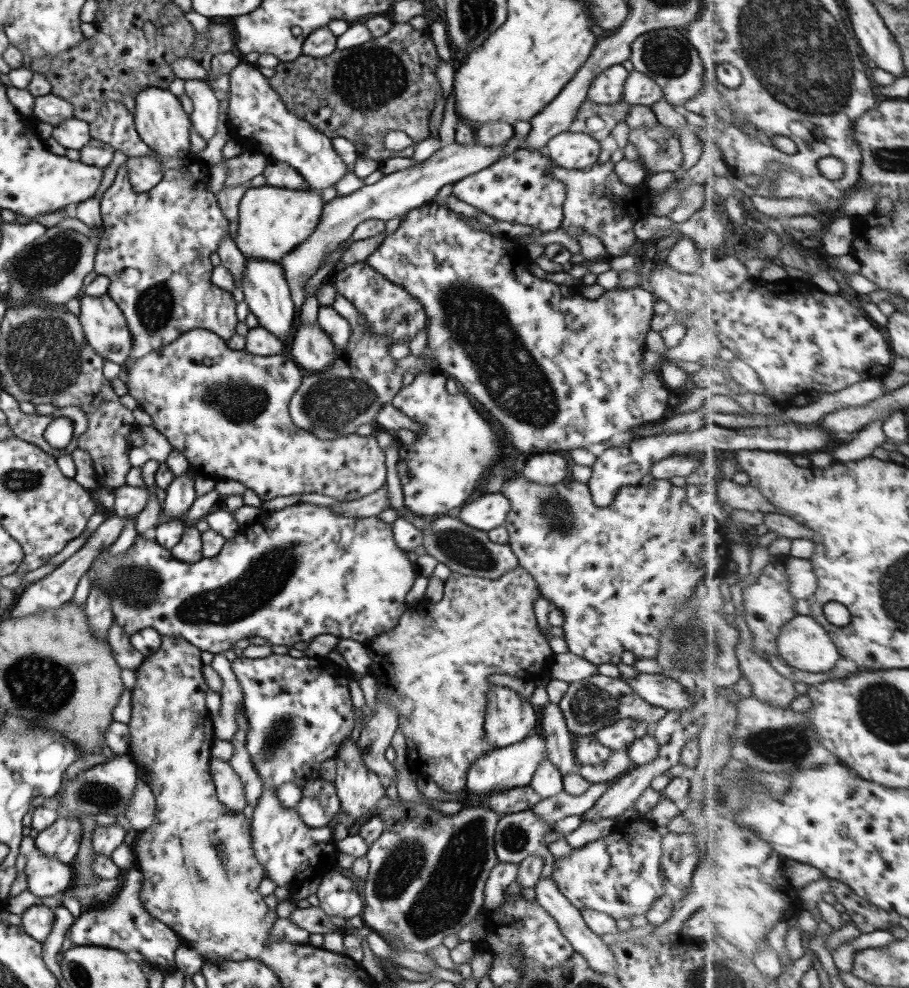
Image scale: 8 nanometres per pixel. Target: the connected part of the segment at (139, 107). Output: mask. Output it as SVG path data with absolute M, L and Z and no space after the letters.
M156 86L142 89L135 96L133 119L140 138L158 156L182 156L190 151L191 120L182 109L180 100L171 91Z

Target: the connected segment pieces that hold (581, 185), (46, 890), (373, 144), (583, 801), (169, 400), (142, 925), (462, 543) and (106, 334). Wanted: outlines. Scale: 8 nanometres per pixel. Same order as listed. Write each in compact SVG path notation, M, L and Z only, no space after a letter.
M611 160L603 164L594 163L580 170L554 165L547 172L554 180L561 180L566 187L563 219L559 226L566 230L566 234L575 238L581 234L591 234L602 241L605 252L612 257L622 256L634 246L637 237L632 227L636 218L632 216L632 201L628 194L632 186L622 184Z
M37 848L27 856L25 874L28 879L28 890L38 899L56 896L59 892L62 894L73 886L74 874L71 864L64 864L57 858L44 856Z
M395 23L384 36L373 38L354 48L336 49L324 58L300 55L290 62L280 61L274 68L274 76L269 79L269 83L277 91L286 108L331 139L342 136L342 132L346 132L346 136L366 134L368 144L362 144L362 148L368 152L366 157L376 161L411 158L414 154L413 148L404 148L400 152L384 148L384 134L388 130L404 130L414 144L428 138L429 117L437 104L437 98L443 94L436 77L440 59L428 28L414 29L410 23Z
M613 782L594 783L582 796L570 796L565 791L561 791L555 796L542 799L532 808L532 813L540 817L546 825L550 825L552 830L556 824L568 816L581 816L602 797L602 794L610 788Z
M200 328L184 332L177 340L162 347L162 349L148 353L148 355L137 358L130 368L126 368L128 381L126 385L129 389L130 396L138 401L140 409L144 410L152 419L156 430L160 431L173 446L179 450L188 459L190 469L197 476L207 476L215 481L220 479L237 480L253 490L263 501L278 498L278 496L292 496L292 494L324 494L332 496L338 500L358 500L371 492L376 492L379 488L386 485L386 463L385 451L380 448L376 442L375 433L362 436L356 432L346 435L337 436L332 440L322 440L314 436L311 432L296 426L289 414L289 404L293 394L300 388L304 371L293 361L287 352L278 353L272 356L253 355L246 350L234 351L228 348L227 342L214 332L209 332Z
M138 868L123 870L120 876L122 886L118 892L110 897L101 898L104 903L97 903L97 900L89 906L85 906L81 915L75 918L71 924L70 938L74 942L73 946L94 945L97 947L115 948L124 951L132 956L139 955L149 960L153 965L160 966L163 971L170 971L175 967L174 951L180 946L180 937L167 924L155 919L140 900L140 889L142 889L143 874Z
M447 514L438 515L427 523L427 527L421 530L424 550L438 562L446 564L451 572L494 580L519 565L517 556L508 544L491 542L487 532L464 524L458 517L452 518Z
M82 295L79 301L80 316L77 318L82 325L83 334L88 344L94 352L105 360L111 360L122 366L134 348L134 337L130 335L130 329L128 329L122 310L107 295L102 296L102 298Z

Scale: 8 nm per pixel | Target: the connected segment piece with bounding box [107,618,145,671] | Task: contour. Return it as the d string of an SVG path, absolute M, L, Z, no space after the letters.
M114 618L107 634L111 655L121 669L128 668L128 670L136 671L145 659L145 656L131 645L129 638L130 636L122 630L121 626L118 626Z

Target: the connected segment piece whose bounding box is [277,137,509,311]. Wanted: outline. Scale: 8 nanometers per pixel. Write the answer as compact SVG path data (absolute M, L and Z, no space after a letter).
M475 137L469 144L458 144L456 141L443 144L430 158L408 169L385 174L374 184L364 185L349 195L338 195L326 202L315 231L290 254L277 262L282 266L296 310L299 311L305 302L305 286L318 269L322 268L324 257L329 252L344 247L344 242L353 235L355 228L361 222L368 219L392 220L410 209L432 202L445 184L454 184L494 164L502 156L503 148L508 141L496 146L484 146L481 140Z

